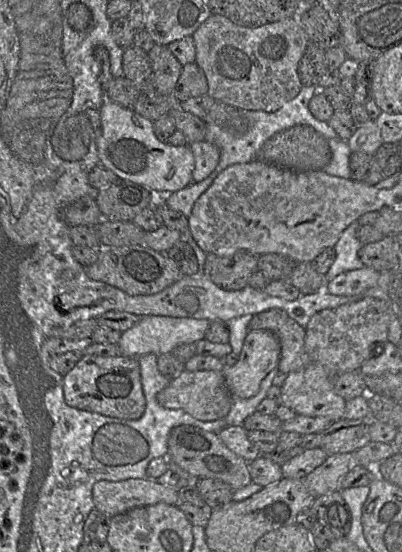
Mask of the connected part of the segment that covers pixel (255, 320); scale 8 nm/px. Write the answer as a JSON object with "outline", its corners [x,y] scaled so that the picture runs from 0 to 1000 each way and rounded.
{"outline":[[[669,560],[627,572],[619,598],[677,601],[697,625],[689,668],[719,678],[754,668],[769,658],[759,632],[759,596],[699,560]]]}

